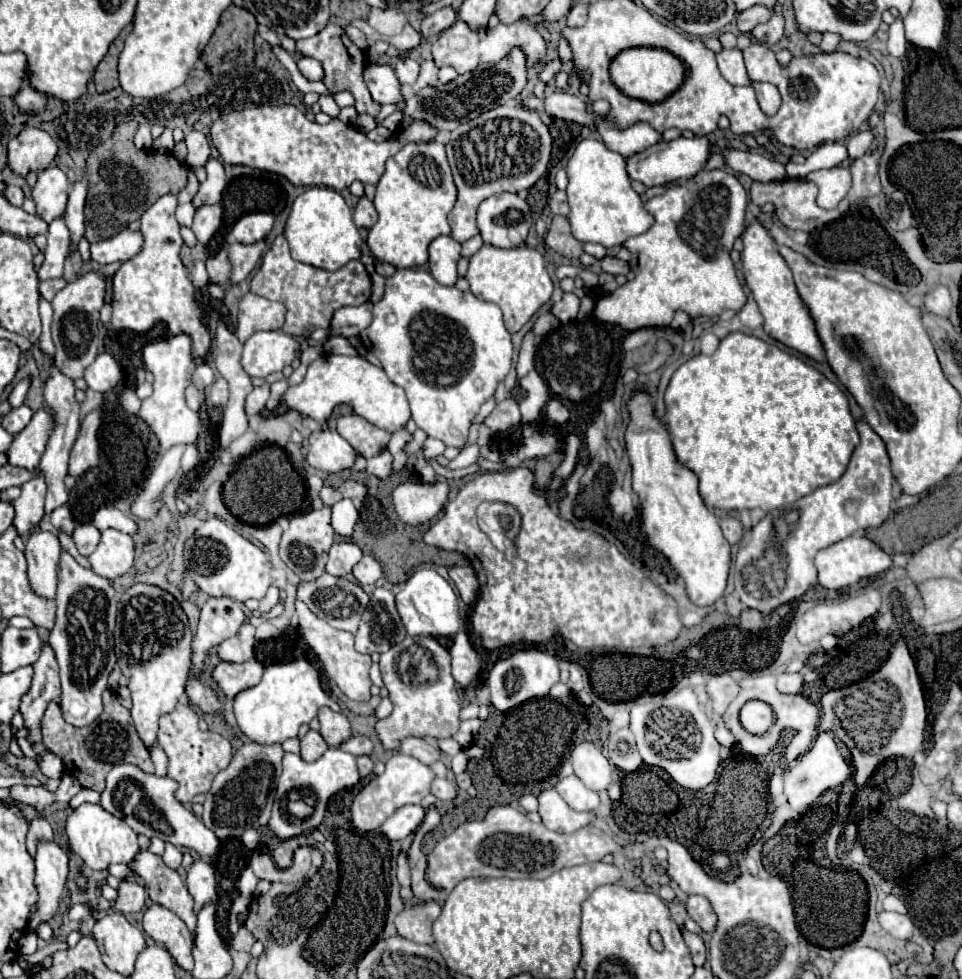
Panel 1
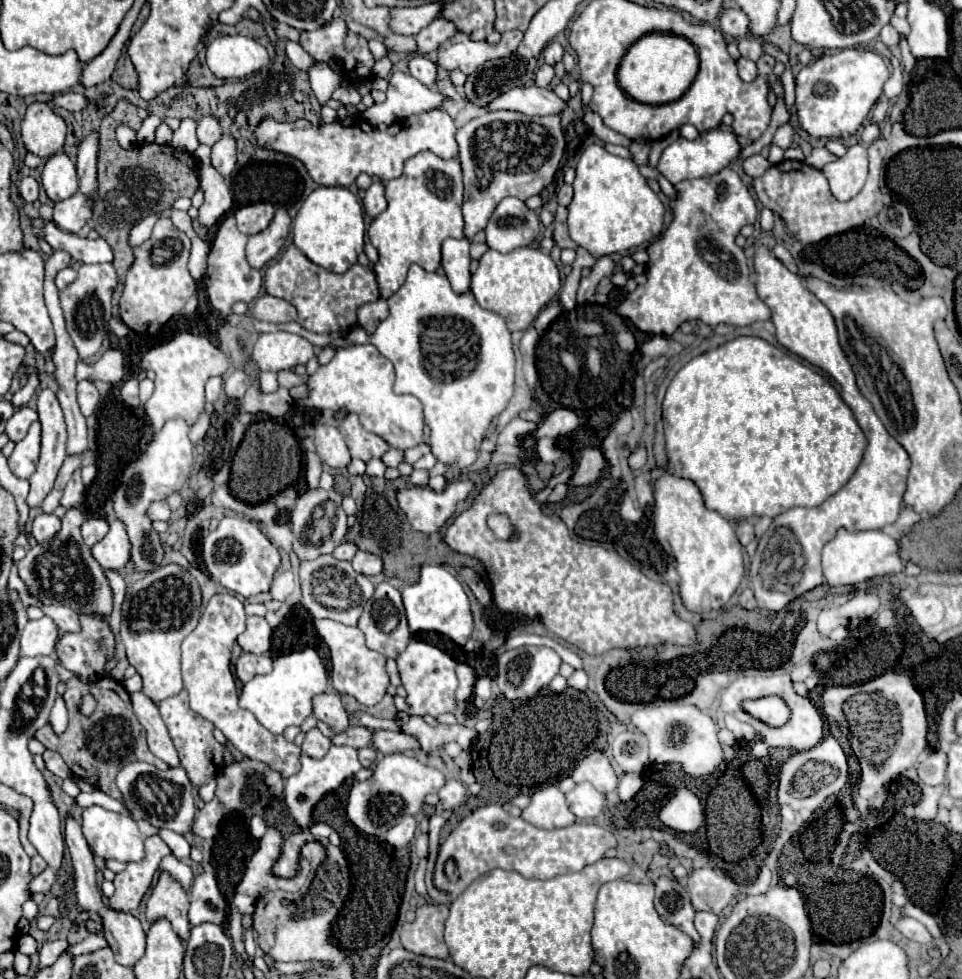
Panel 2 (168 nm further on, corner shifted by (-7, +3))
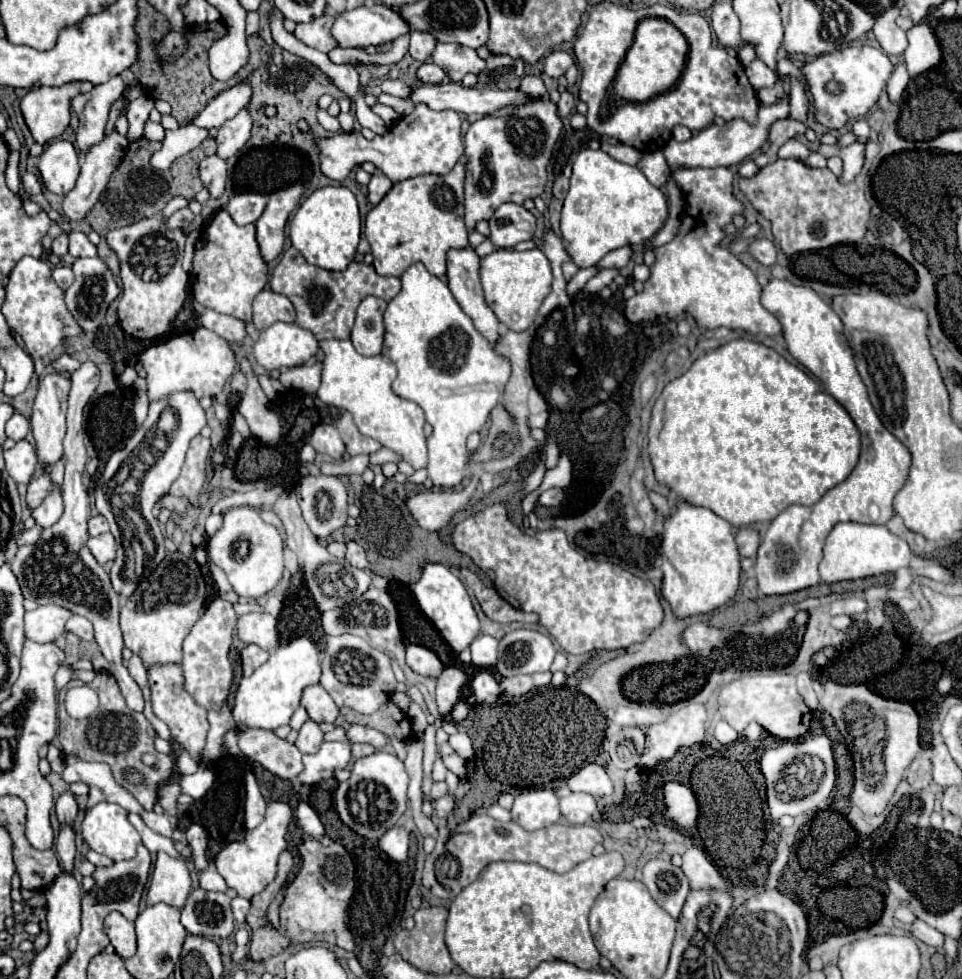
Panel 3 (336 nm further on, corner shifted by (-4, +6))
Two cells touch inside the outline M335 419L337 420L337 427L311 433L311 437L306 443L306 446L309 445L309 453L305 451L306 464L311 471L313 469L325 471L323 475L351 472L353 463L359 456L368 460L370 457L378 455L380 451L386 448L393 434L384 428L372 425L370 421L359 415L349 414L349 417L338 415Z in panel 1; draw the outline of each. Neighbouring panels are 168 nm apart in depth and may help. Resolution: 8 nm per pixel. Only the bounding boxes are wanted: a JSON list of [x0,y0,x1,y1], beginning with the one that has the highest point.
[[335,414,393,460],[305,428,360,475]]

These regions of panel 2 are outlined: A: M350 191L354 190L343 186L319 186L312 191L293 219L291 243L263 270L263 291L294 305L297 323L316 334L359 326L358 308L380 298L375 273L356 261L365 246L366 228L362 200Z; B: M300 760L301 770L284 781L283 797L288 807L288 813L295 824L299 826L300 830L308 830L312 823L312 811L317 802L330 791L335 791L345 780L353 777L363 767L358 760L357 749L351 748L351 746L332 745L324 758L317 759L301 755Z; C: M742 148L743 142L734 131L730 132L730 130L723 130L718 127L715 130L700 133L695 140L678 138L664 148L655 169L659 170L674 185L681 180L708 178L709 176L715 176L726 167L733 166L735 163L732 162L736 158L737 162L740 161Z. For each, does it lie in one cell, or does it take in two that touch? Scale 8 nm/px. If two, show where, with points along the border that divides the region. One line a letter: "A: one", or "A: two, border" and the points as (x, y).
A: two, border (290, 243), (295, 245), (312, 261), (334, 273), (342, 273), (356, 263)
B: one
C: one

